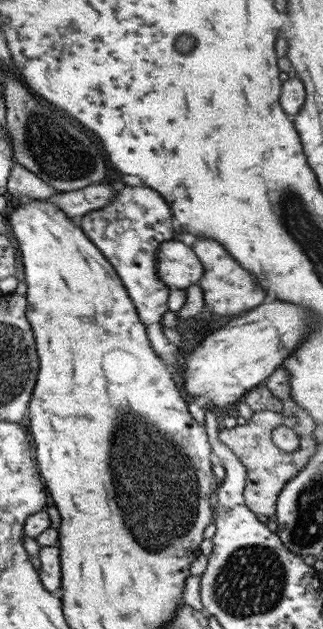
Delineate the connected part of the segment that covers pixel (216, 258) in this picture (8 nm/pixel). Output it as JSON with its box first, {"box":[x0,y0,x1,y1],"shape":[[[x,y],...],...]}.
{"box":[191,237,264,315],"shape":[[[198,237],[191,247],[196,253],[200,263],[204,265],[204,274],[198,285],[204,291],[204,303],[206,309],[210,309],[216,315],[237,315],[258,307],[264,301],[264,291],[258,287],[256,279],[252,279],[254,275],[248,273],[240,267],[240,263],[224,253],[224,247],[218,245],[218,241],[214,239],[206,239],[206,237]]]}

